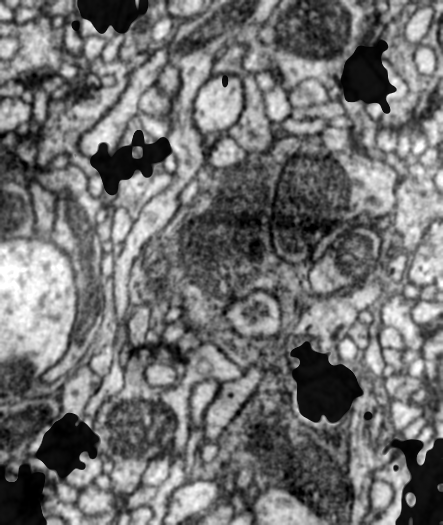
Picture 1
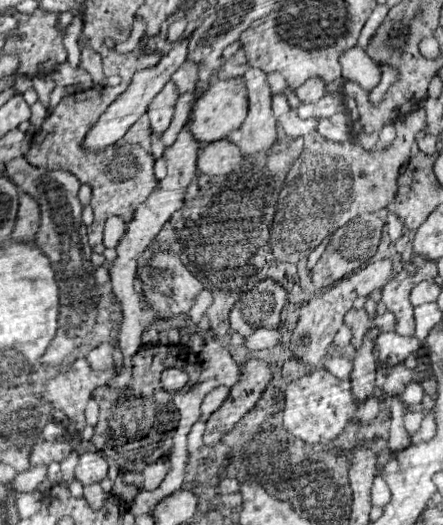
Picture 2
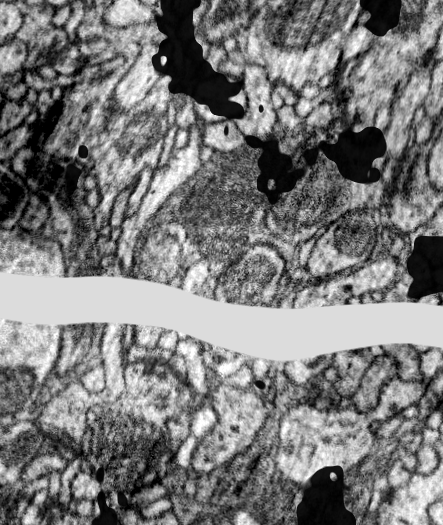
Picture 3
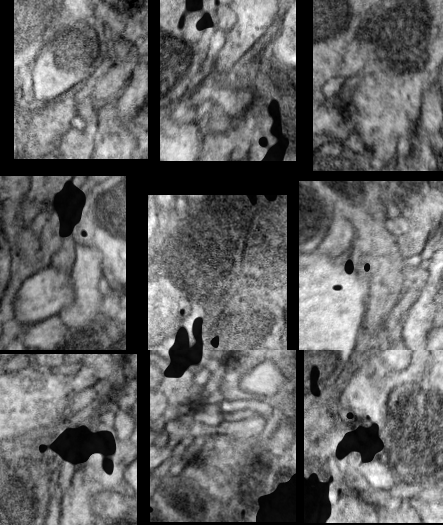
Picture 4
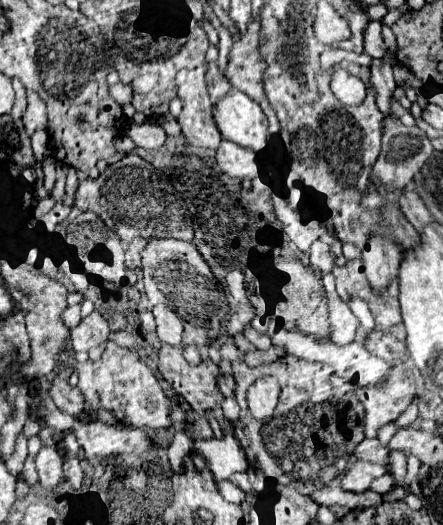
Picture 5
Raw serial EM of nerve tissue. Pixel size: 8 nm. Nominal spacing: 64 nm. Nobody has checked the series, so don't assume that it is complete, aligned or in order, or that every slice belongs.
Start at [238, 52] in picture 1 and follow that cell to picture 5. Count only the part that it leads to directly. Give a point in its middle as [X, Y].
[215, 83]

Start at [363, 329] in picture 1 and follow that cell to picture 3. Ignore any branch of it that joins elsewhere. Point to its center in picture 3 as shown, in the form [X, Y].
[352, 367]

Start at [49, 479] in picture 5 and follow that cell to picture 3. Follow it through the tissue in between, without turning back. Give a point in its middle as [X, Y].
[398, 476]

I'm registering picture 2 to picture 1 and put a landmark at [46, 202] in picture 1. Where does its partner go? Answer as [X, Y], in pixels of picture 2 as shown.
[36, 204]

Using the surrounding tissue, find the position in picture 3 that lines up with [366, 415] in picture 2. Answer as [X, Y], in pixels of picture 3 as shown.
[364, 453]

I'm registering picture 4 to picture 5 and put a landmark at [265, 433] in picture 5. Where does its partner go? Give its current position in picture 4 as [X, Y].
[187, 56]

